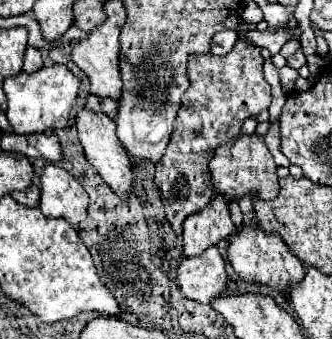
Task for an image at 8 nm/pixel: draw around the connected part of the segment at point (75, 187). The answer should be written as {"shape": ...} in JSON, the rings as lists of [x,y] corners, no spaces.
{"shape":[[[47,163],[39,177],[41,181],[41,201],[39,209],[47,217],[63,217],[73,227],[85,219],[87,213],[87,193],[81,183],[65,169],[55,163]]]}

